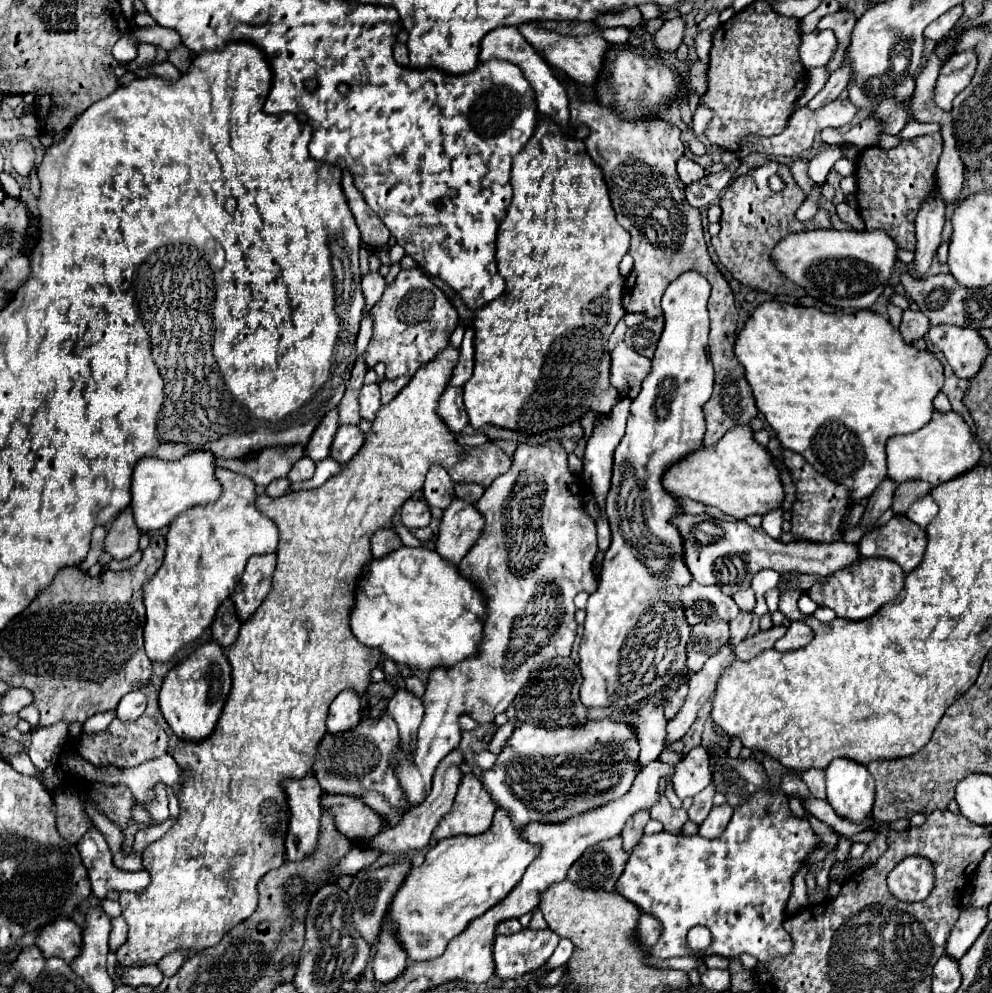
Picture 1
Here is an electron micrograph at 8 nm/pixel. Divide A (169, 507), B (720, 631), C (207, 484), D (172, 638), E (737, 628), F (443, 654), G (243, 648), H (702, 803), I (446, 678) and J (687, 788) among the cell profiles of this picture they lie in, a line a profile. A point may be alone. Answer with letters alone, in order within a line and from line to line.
A C
B
D
E
F
G
H
I
J

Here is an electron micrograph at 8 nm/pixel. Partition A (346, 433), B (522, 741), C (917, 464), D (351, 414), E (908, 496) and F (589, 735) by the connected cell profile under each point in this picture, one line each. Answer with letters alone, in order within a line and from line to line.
A
B F
C
D
E

